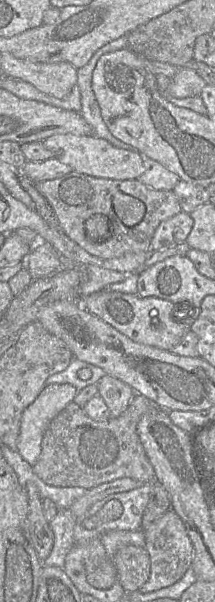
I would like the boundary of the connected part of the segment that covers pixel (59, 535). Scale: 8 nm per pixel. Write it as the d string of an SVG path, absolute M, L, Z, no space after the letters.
M61 508L49 522L54 533L54 543L49 556L43 560L44 565L64 569L65 558L74 544L74 525L76 519L69 508Z

